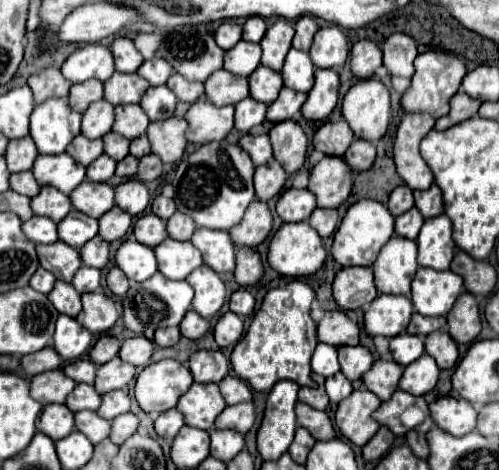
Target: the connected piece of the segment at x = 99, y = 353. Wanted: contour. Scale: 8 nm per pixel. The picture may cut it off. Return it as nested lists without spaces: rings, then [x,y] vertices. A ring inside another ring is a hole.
[[[100,336],[98,342],[94,344],[94,348],[90,350],[90,360],[96,362],[98,366],[100,364],[106,364],[110,362],[112,358],[116,358],[120,352],[120,342],[116,336]]]

